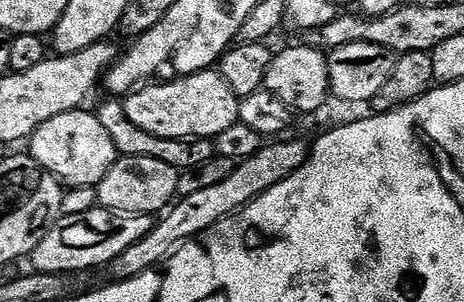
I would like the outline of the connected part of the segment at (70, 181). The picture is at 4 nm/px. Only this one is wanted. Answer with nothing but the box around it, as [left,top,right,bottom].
[27,109,119,188]

